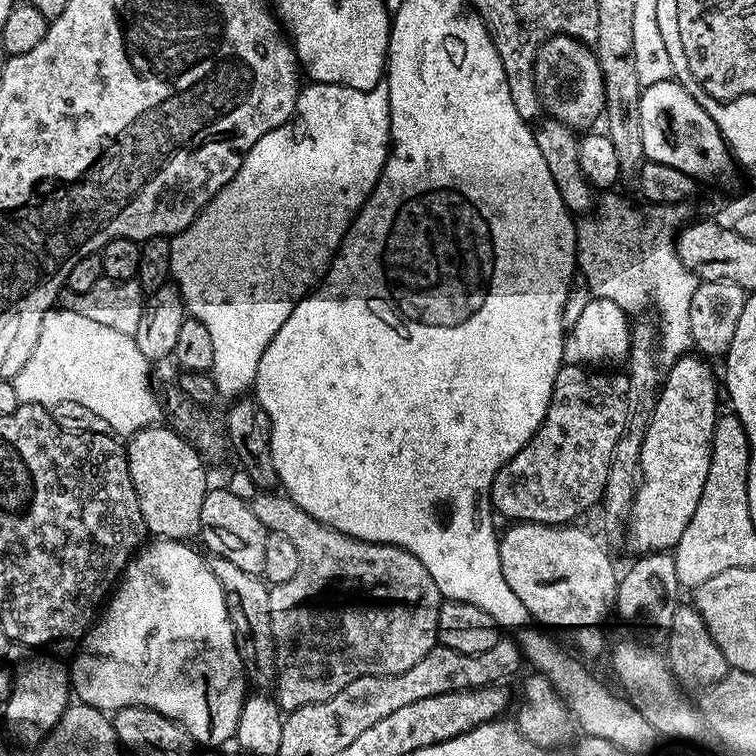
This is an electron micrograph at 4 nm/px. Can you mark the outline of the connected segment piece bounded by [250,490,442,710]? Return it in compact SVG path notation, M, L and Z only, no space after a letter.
M260 490L255 494L257 496L251 497L250 503L258 522L266 525L269 532L277 532L286 538L290 538L290 542L294 542L294 550L298 550L298 570L294 574L294 578L290 578L290 582L271 585L270 588L270 626L272 627L272 641L276 647L276 671L278 673L274 681L274 689L276 688L274 696L281 709L291 710L328 700L334 694L338 694L338 690L342 690L350 682L354 682L354 678L400 676L414 665L421 663L425 659L424 655L432 647L437 647L438 633L436 627L438 626L442 597L438 586L434 586L434 578L430 578L426 566L418 558L414 558L414 554L410 554L405 548L395 548L392 544L366 542L342 534L330 525L310 518L310 514L306 514L306 510L302 510L302 506L298 506L293 500L288 499L287 495L281 494L279 491Z

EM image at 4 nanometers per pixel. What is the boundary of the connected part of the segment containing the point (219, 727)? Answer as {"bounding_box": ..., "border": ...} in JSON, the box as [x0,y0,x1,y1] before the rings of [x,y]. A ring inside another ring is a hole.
{"bounding_box":[70,538,246,745],"border":[[[159,538],[153,539],[151,542],[145,543],[137,551],[136,555],[129,560],[118,581],[118,587],[111,593],[110,599],[103,609],[103,612],[105,611],[104,617],[102,617],[102,612],[99,619],[89,627],[79,641],[78,647],[80,649],[77,650],[72,664],[70,663],[71,691],[79,703],[94,706],[105,714],[112,714],[115,713],[117,708],[129,708],[130,706],[149,708],[181,724],[192,735],[192,739],[197,745],[224,744],[227,740],[231,741],[236,734],[238,714],[244,705],[246,695],[246,689],[244,689],[246,677],[244,664],[240,660],[238,646],[236,645],[236,631],[232,629],[232,623],[226,610],[226,598],[222,594],[222,586],[218,582],[216,575],[212,573],[211,563],[207,559],[203,560],[191,548],[193,546],[191,543],[183,540],[162,540]]]}

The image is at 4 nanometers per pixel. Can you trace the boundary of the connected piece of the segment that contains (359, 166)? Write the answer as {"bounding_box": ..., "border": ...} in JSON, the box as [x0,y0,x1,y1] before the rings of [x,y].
{"bounding_box":[170,82,392,397],"border":[[[315,82],[301,87],[296,97],[294,114],[282,126],[262,134],[254,146],[244,155],[242,166],[238,166],[238,174],[226,182],[222,190],[207,204],[194,218],[194,222],[186,230],[182,230],[176,236],[171,237],[172,249],[170,250],[170,266],[172,267],[171,279],[180,289],[180,296],[184,300],[187,315],[193,320],[202,322],[206,330],[210,330],[210,342],[214,342],[214,362],[210,369],[210,375],[216,384],[217,397],[232,396],[241,397],[244,392],[253,387],[258,374],[258,362],[270,346],[274,334],[282,330],[282,322],[290,318],[297,300],[304,299],[317,287],[318,281],[328,271],[328,265],[336,257],[336,251],[348,232],[348,228],[355,220],[360,208],[370,198],[374,186],[384,169],[384,163],[388,160],[392,131],[390,130],[390,102],[388,101],[387,83],[381,82],[370,90],[354,90],[337,84],[318,84]]]}

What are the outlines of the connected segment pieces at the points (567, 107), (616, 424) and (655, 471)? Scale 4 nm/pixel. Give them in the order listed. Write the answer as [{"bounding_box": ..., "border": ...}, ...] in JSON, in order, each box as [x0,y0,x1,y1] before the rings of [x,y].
[{"bounding_box":[532,36,604,130],"border":[[[551,36],[545,40],[536,52],[532,77],[536,79],[541,109],[552,119],[573,130],[587,129],[592,126],[587,124],[601,119],[604,110],[604,75],[595,51],[585,41],[575,40],[572,36]]]},{"bounding_box":[492,364,628,525],"border":[[[564,364],[556,375],[554,382],[554,390],[550,398],[548,413],[546,418],[540,424],[535,434],[530,438],[530,442],[526,442],[526,446],[522,446],[522,450],[518,450],[518,454],[514,454],[514,458],[505,460],[504,464],[498,471],[492,483],[492,507],[497,513],[500,513],[512,522],[527,522],[529,524],[558,524],[567,525],[575,516],[586,511],[587,508],[596,505],[601,501],[604,495],[604,487],[606,486],[606,478],[608,477],[608,467],[610,466],[610,458],[614,454],[614,446],[620,441],[621,436],[625,435],[628,426],[628,378],[627,375],[611,376],[608,370],[589,370],[587,367],[579,364]]]},{"bounding_box":[624,354,718,554],"border":[[[689,354],[681,356],[679,360],[671,361],[669,370],[662,380],[662,387],[659,389],[656,405],[652,411],[652,417],[648,423],[648,429],[644,432],[644,440],[640,444],[640,479],[636,485],[636,493],[632,499],[632,505],[628,508],[626,517],[626,525],[628,524],[628,533],[625,534],[624,540],[628,543],[628,548],[632,554],[647,554],[650,552],[666,552],[675,549],[676,543],[682,538],[682,530],[686,530],[686,526],[690,526],[690,518],[694,518],[694,510],[698,510],[698,498],[702,498],[702,490],[706,486],[706,474],[710,474],[710,458],[712,457],[712,435],[714,434],[714,426],[718,419],[718,411],[716,412],[716,384],[718,388],[718,380],[712,377],[712,368],[708,364],[709,361],[700,354]]]}]

